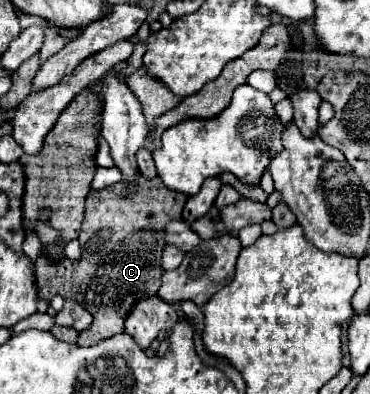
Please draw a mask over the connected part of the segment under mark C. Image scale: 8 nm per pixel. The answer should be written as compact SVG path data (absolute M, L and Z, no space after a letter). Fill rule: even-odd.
M158 176L138 178L134 184L116 184L88 198L88 214L78 236L82 246L80 260L52 262L46 252L38 254L36 278L38 294L50 304L54 296L74 300L92 314L90 330L82 330L78 346L94 346L118 332L124 332L124 320L136 300L154 296L160 288L164 230L170 222L182 220L182 210L188 196L170 190ZM132 188L132 192L128 192Z

